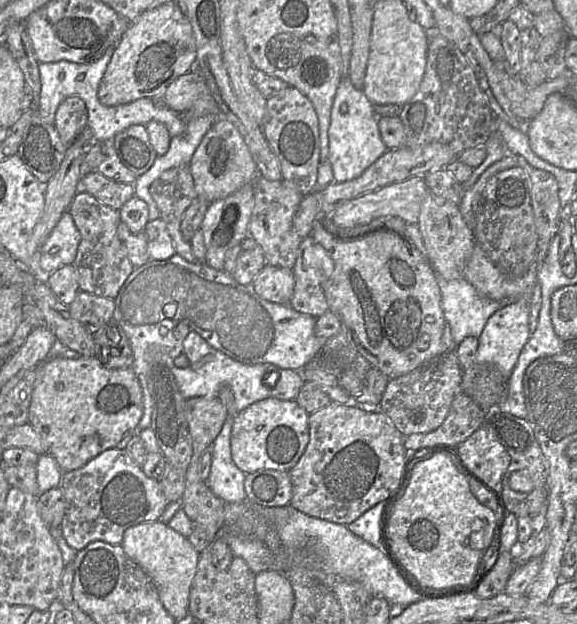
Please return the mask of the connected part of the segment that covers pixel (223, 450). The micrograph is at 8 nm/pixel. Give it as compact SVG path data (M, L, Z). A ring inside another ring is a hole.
M228 414L224 424L211 446L211 468L206 483L215 496L224 503L246 500L245 473L233 462L230 438L236 414Z

